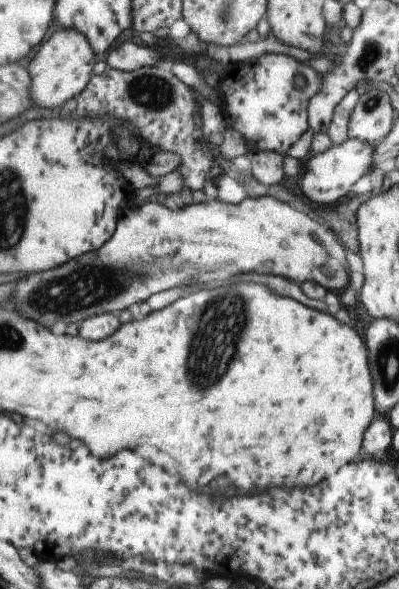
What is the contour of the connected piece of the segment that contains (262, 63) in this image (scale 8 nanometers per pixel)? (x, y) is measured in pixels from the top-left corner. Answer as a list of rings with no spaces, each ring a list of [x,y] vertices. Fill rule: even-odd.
[[[264,53],[248,63],[227,66],[220,76],[217,91],[221,99],[219,107],[228,126],[246,139],[250,152],[274,151],[285,156],[308,130],[310,98],[323,89],[324,81],[325,76],[314,71],[306,61],[286,54]],[[296,72],[302,72],[302,75]],[[294,76],[308,81],[308,88],[296,90]]]

